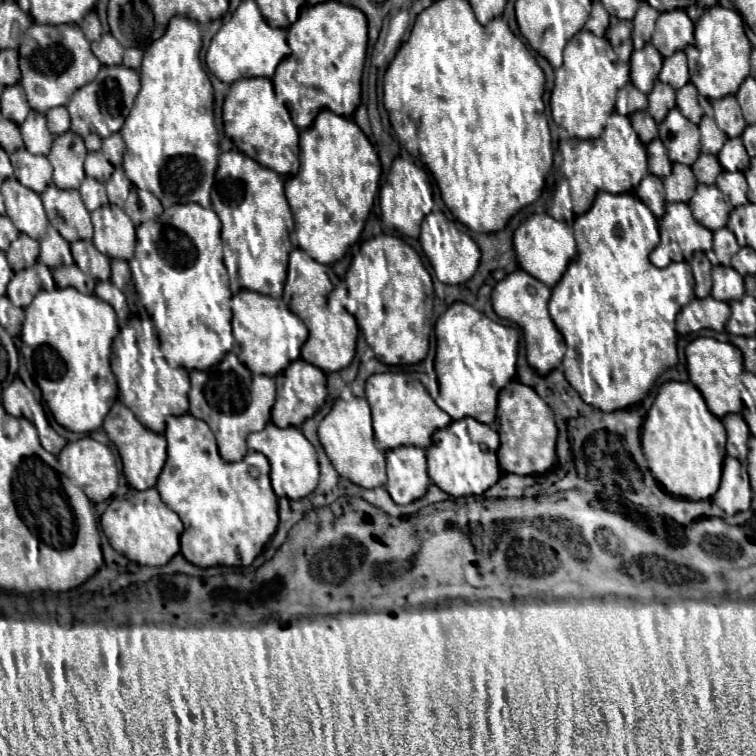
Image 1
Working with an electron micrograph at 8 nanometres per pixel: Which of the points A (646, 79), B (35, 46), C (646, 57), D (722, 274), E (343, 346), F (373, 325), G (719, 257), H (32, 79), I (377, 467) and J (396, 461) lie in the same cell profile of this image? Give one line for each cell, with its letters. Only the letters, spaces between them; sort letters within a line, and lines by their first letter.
A C
B H
D
E
F
G
I
J

